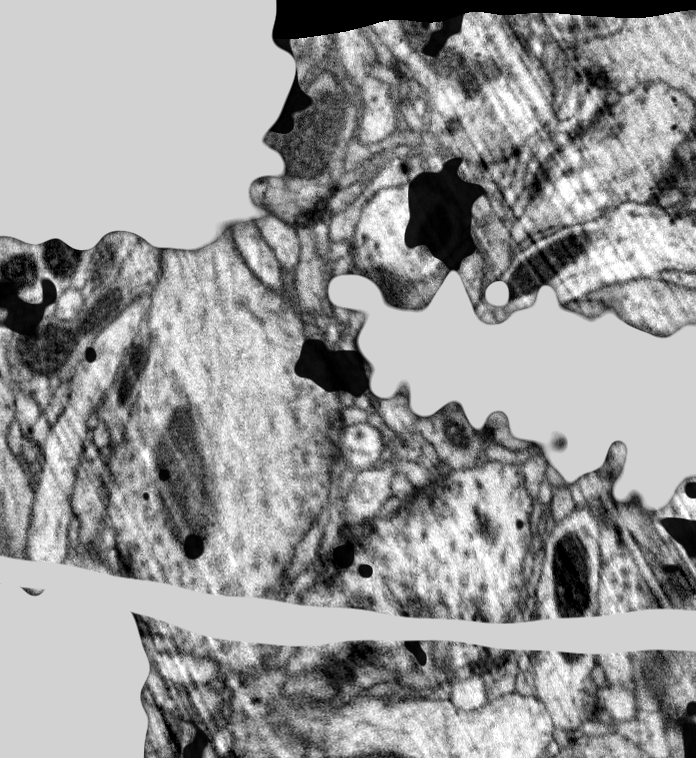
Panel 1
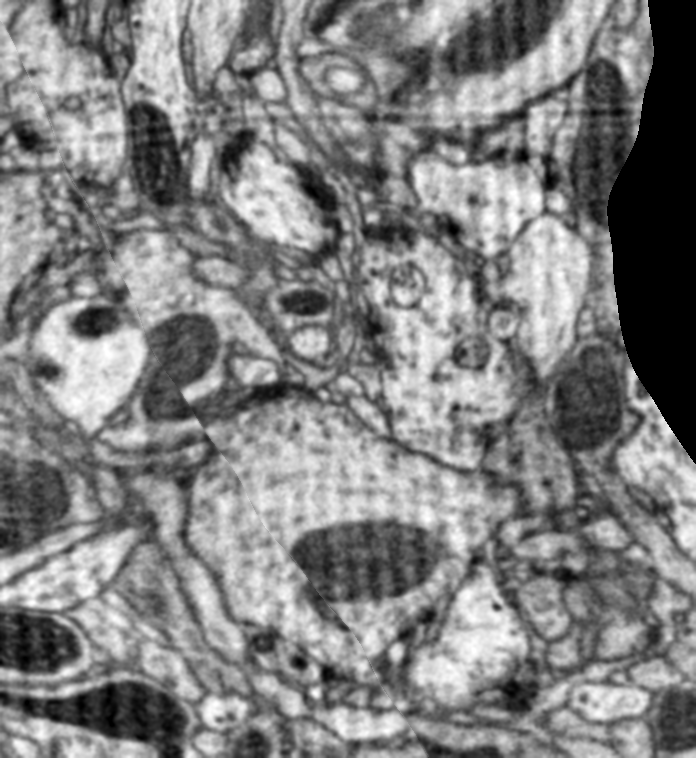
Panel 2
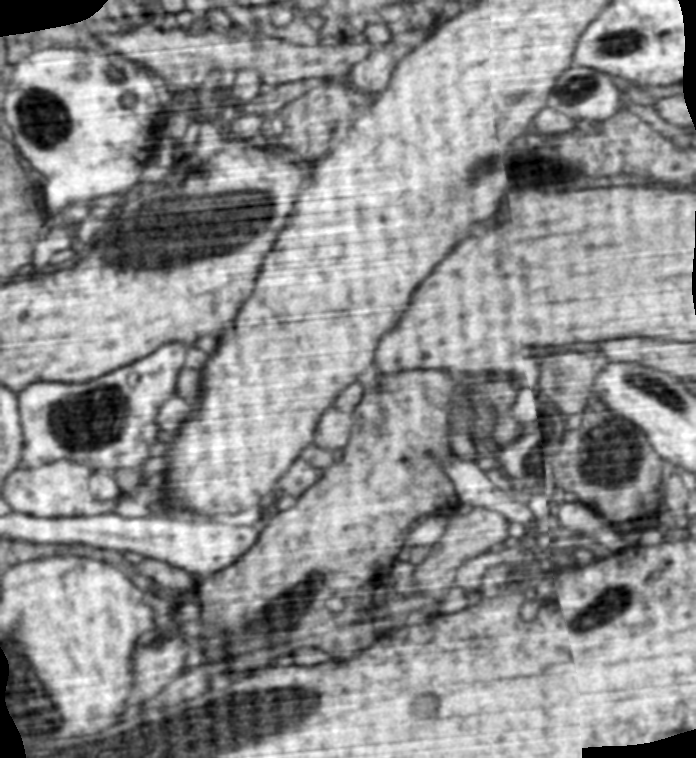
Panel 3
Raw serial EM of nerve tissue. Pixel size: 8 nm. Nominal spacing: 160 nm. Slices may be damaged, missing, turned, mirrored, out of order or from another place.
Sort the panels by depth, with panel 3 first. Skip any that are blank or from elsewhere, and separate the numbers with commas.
3, 2, 1

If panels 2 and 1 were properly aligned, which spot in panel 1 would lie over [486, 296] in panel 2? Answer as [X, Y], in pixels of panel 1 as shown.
[492, 672]

